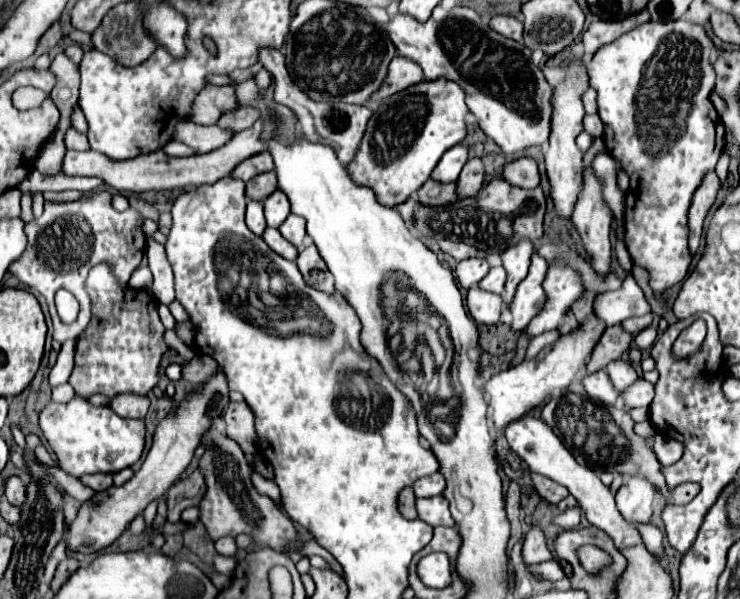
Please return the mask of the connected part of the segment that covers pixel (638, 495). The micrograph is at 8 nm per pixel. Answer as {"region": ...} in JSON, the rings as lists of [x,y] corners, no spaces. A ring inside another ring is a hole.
{"region":[[[628,477],[626,483],[616,491],[616,505],[630,523],[648,523],[652,515],[654,485],[644,477]]]}

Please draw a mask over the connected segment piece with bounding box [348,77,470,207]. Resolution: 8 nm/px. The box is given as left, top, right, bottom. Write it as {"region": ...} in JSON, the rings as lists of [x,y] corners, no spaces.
{"region":[[[446,77],[434,81],[422,81],[380,101],[372,113],[366,129],[366,137],[348,165],[350,175],[360,185],[370,187],[378,201],[386,207],[396,207],[418,191],[438,165],[440,157],[466,137],[466,91]]]}

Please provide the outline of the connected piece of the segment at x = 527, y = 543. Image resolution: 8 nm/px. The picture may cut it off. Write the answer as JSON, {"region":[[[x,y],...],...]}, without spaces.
{"region":[[[534,525],[528,535],[524,537],[524,545],[522,545],[522,559],[532,565],[532,563],[538,563],[538,561],[548,561],[552,559],[554,555],[550,553],[550,549],[546,547],[546,539],[544,539],[544,533],[538,525]]]}

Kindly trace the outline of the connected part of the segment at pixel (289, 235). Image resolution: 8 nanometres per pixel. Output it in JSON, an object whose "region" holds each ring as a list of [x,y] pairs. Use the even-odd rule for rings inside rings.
{"region":[[[288,215],[288,219],[280,225],[282,237],[286,237],[292,245],[300,247],[304,237],[306,237],[306,221],[298,215]]]}

